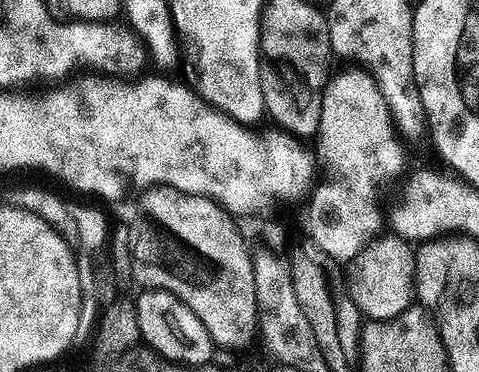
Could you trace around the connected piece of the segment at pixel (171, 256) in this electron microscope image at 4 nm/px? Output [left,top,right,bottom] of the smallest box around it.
[132,187,258,349]

